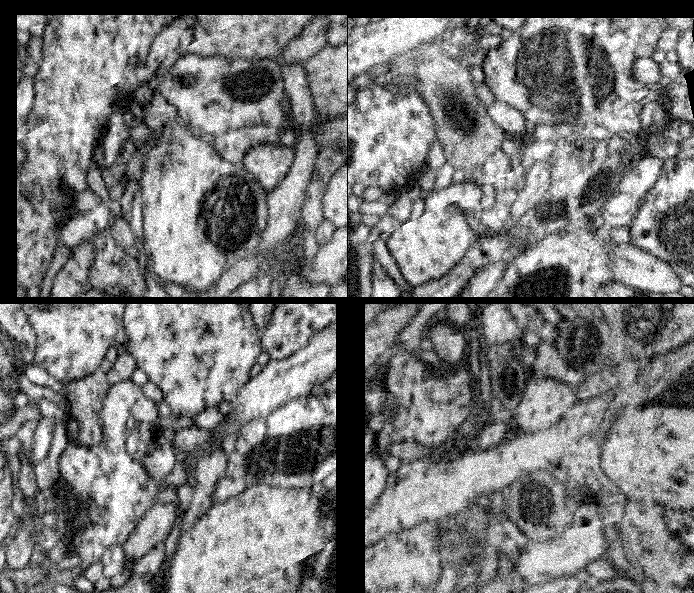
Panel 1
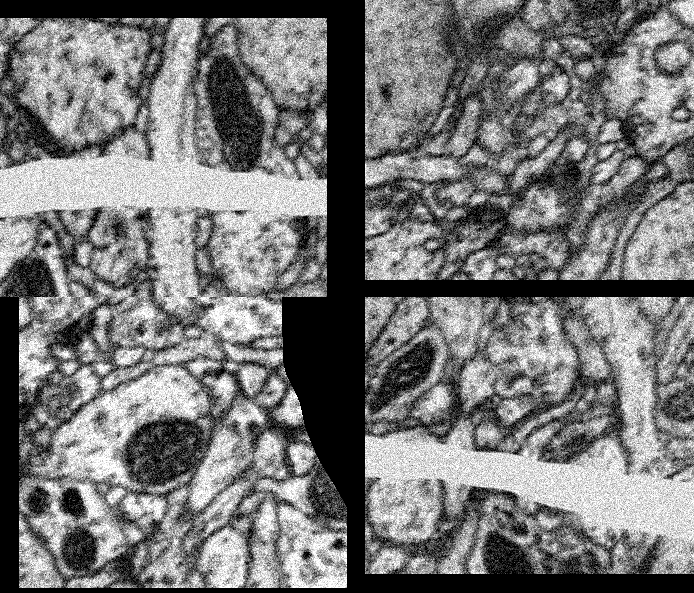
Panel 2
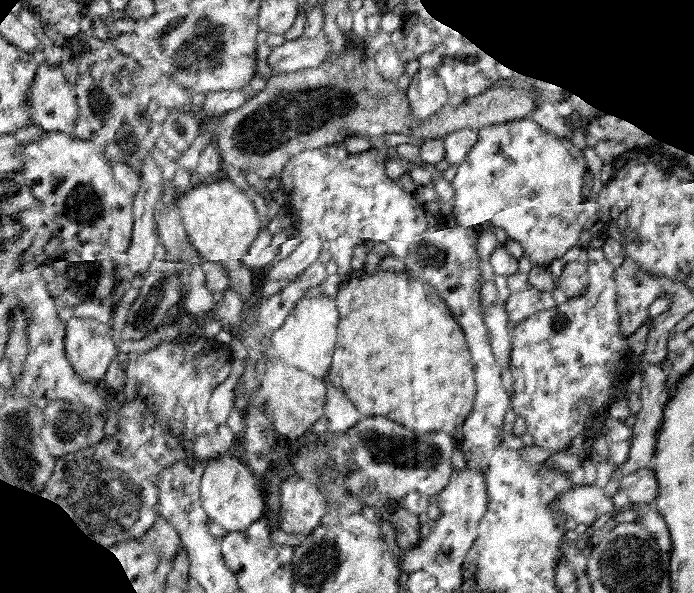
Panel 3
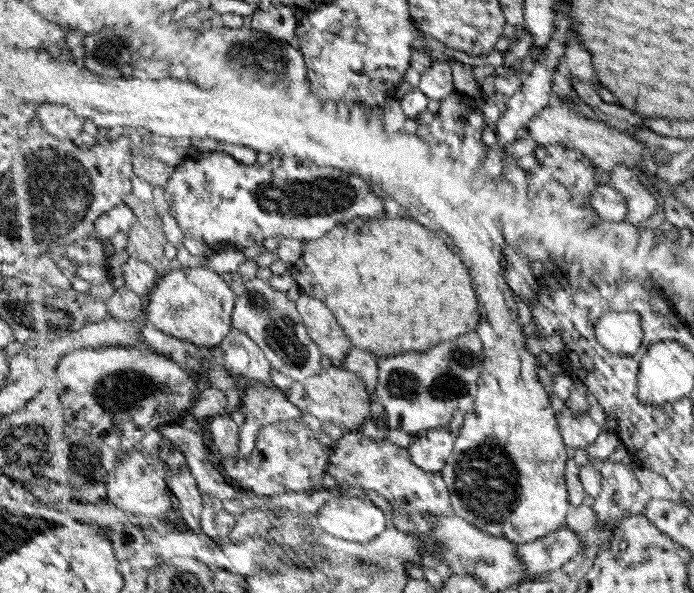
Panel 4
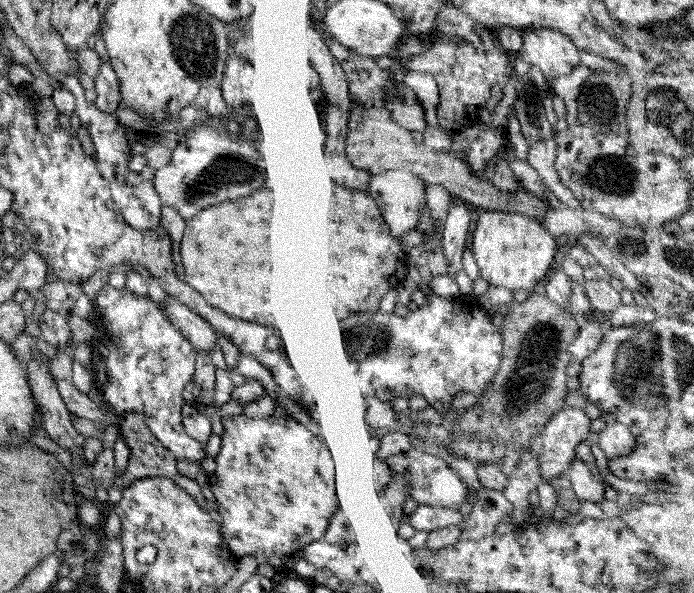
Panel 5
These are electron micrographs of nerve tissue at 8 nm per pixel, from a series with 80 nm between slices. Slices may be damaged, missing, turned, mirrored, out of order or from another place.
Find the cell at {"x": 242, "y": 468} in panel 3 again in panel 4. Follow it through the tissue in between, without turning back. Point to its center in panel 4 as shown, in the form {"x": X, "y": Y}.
{"x": 353, "y": 518}

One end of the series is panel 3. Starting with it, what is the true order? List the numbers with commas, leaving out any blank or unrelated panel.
3, 5, 1, 2, 4

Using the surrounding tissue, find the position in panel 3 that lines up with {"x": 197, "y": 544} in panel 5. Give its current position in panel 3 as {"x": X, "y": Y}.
{"x": 628, "y": 196}

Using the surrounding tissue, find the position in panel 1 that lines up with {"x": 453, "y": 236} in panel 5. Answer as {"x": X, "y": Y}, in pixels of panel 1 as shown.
{"x": 375, "y": 267}

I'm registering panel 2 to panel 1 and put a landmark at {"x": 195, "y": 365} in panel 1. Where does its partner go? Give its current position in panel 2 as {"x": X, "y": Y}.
{"x": 110, "y": 63}

